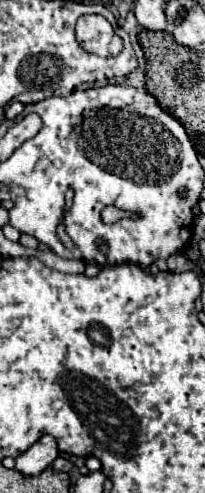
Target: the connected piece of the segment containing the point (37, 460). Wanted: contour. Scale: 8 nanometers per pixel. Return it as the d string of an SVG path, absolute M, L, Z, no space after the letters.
M44 434L34 446L30 446L26 452L22 452L16 458L16 470L26 474L26 476L38 476L56 458L58 458L56 440L52 436L48 436L48 434Z

